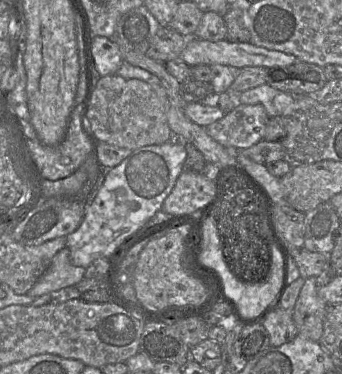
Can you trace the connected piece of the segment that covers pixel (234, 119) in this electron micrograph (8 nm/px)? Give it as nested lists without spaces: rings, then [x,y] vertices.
[[[239,104],[206,131],[227,149],[246,149],[264,139],[269,118],[262,104]]]

